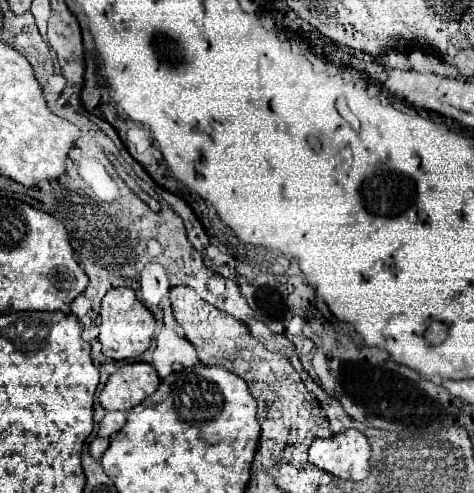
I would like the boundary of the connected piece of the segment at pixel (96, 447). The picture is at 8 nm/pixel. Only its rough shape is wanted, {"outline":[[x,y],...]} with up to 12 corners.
{"outline":[[98,436],[90,442],[90,456],[100,460],[108,440]]}

